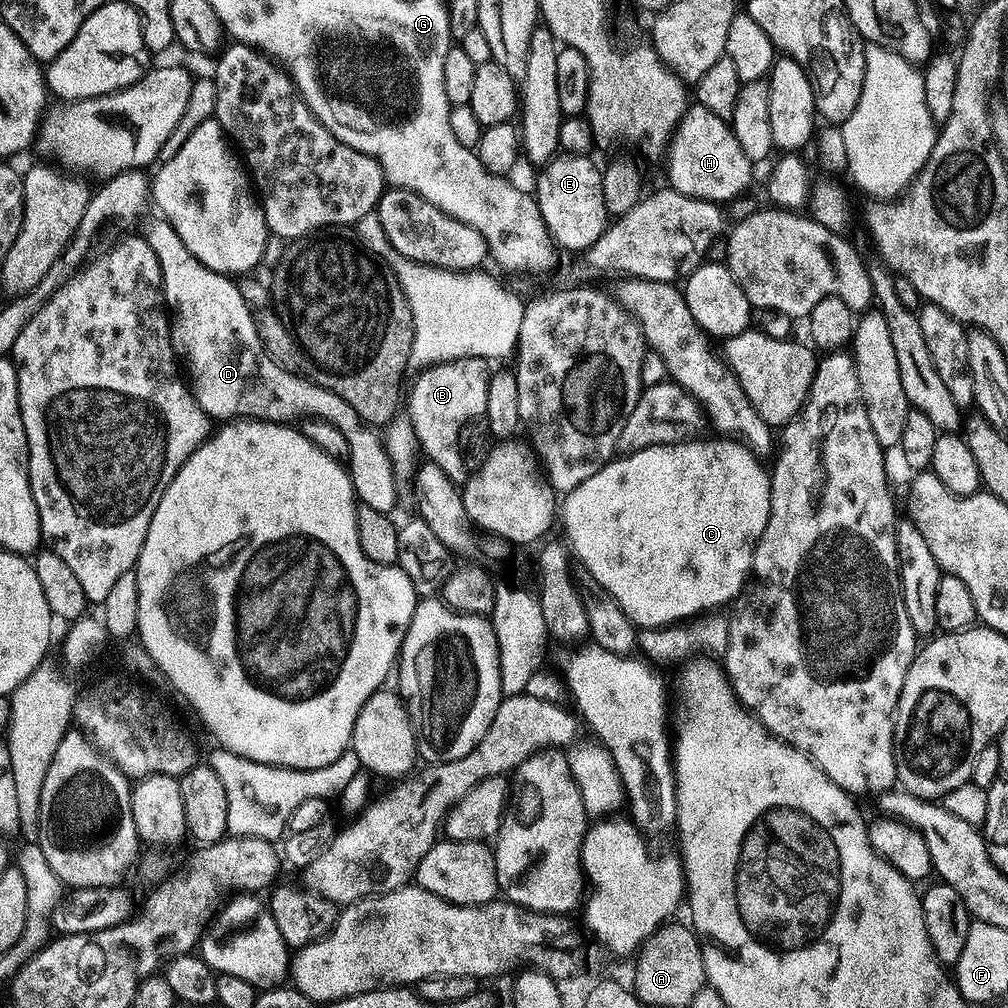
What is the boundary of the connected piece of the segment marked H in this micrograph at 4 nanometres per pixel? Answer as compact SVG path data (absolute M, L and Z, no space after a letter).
M698 103L688 107L684 117L676 123L676 131L666 149L667 160L667 183L675 192L713 202L725 202L742 195L752 180L754 168L754 161L746 158L742 146L738 146L729 121L718 118L718 114L710 114L710 110Z

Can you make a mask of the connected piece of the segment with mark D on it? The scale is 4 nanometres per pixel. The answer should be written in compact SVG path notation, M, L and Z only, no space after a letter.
M155 219L142 229L142 235L154 250L154 258L158 258L164 303L170 309L172 346L177 353L188 352L186 376L201 410L213 421L220 420L216 422L268 420L288 424L296 422L292 420L325 420L338 426L346 434L348 464L357 497L374 510L391 513L396 504L397 469L381 437L379 440L372 433L375 431L361 420L346 398L338 398L323 383L290 374L272 359L260 340L256 317L242 298L239 283L207 268L186 250L186 242L178 238L178 230L168 220Z

